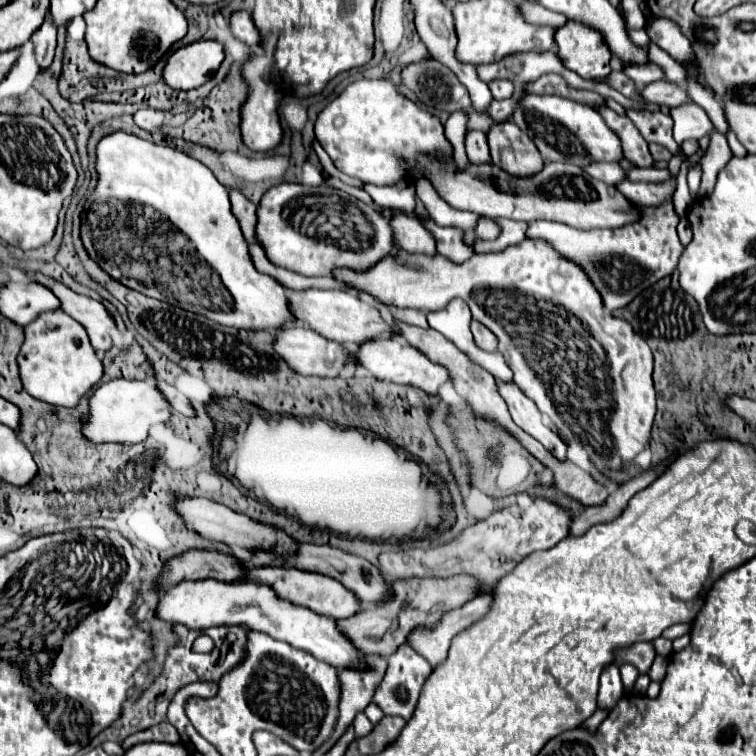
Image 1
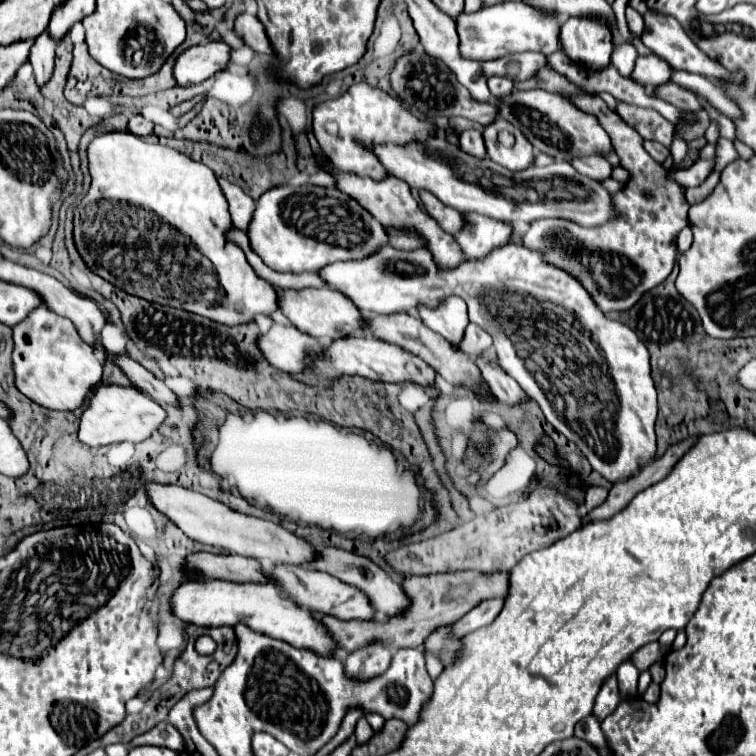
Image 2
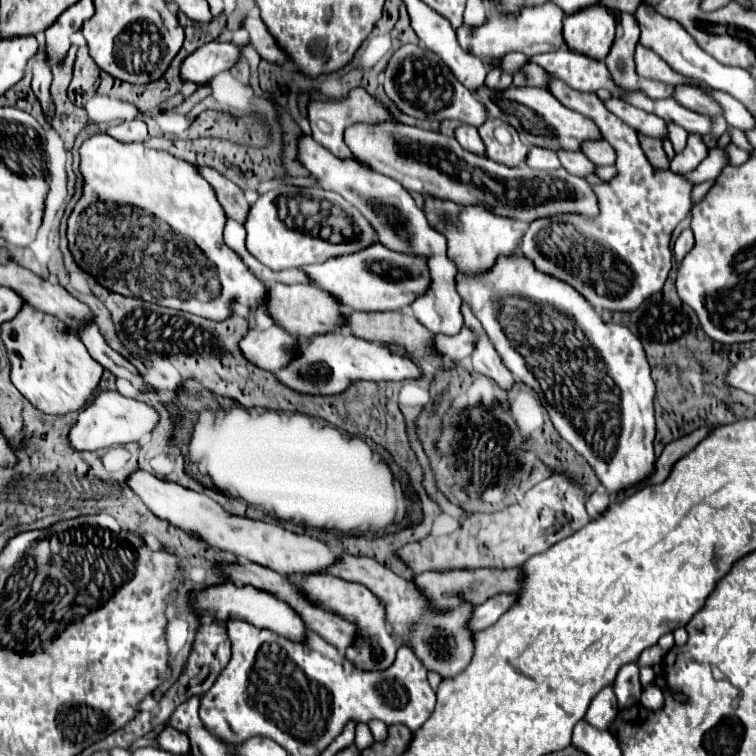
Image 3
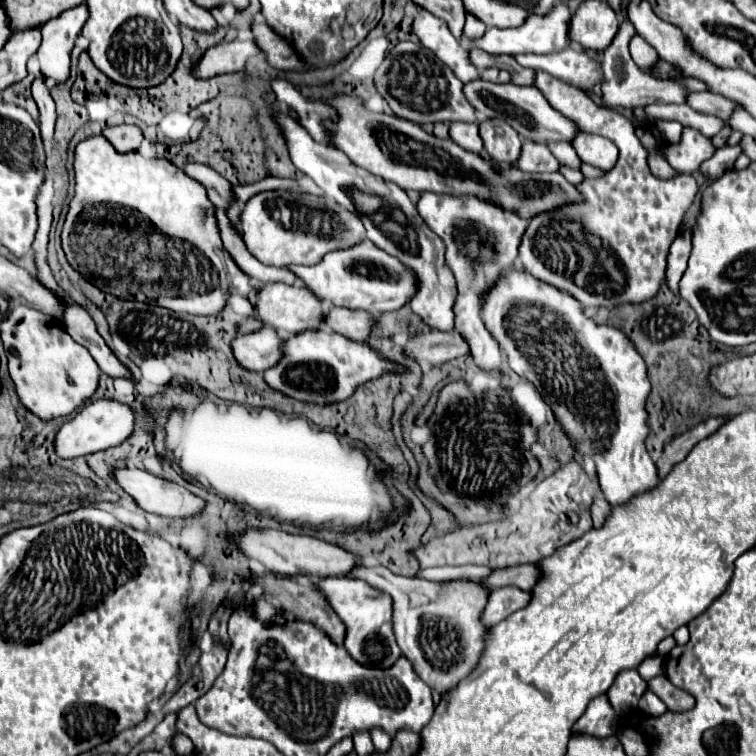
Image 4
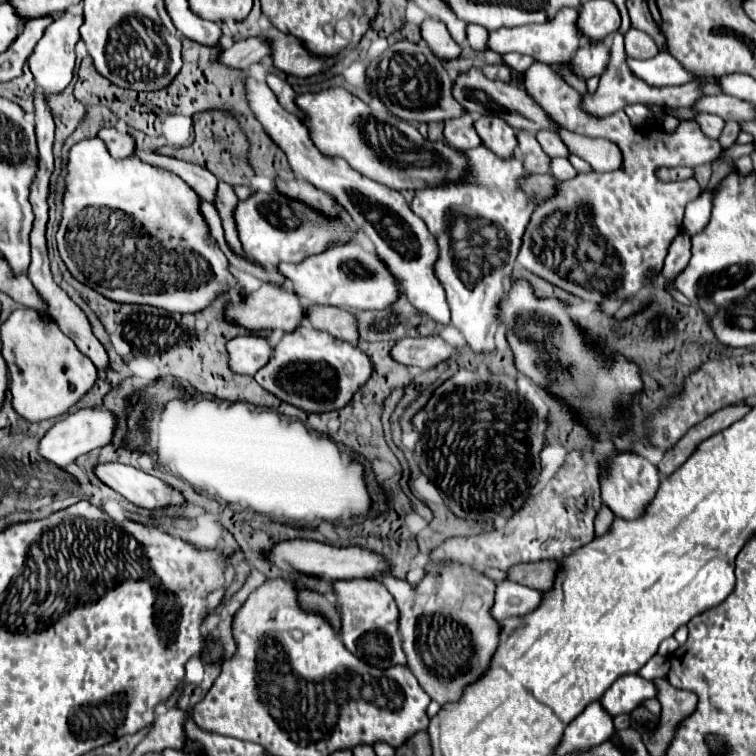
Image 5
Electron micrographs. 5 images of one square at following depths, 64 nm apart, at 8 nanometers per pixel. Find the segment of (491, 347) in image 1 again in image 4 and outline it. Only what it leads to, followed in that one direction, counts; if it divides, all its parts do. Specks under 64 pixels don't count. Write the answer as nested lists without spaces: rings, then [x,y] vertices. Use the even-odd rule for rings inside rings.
[[[430,330],[408,338],[404,354],[412,360],[426,360],[432,366],[440,366],[448,360],[468,354],[468,344],[460,336],[454,338],[440,330]]]

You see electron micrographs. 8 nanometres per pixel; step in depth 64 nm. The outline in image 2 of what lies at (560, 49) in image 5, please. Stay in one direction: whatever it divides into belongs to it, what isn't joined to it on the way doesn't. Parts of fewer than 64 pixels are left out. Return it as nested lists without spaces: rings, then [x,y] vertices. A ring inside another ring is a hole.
[[[508,2],[496,6],[484,6],[476,14],[460,14],[458,20],[460,52],[470,60],[496,60],[510,52],[556,52],[560,44],[560,22],[558,14],[546,8],[536,8],[524,2]],[[538,48],[538,50],[530,50]]]

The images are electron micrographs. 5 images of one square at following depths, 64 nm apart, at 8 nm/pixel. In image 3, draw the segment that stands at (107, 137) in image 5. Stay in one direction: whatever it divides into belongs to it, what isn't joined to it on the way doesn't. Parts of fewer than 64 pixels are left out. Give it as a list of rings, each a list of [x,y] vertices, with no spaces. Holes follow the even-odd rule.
[[[126,120],[120,126],[108,128],[106,134],[112,136],[114,140],[118,140],[120,144],[132,144],[132,142],[144,142],[148,128],[142,120]]]

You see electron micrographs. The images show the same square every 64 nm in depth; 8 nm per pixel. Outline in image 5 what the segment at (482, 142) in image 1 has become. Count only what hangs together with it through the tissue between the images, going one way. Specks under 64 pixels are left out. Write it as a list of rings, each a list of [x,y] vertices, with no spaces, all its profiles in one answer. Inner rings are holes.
[[[462,114],[460,118],[452,118],[444,122],[444,138],[450,146],[458,150],[470,150],[480,146],[480,138],[476,136],[472,118],[468,114]]]

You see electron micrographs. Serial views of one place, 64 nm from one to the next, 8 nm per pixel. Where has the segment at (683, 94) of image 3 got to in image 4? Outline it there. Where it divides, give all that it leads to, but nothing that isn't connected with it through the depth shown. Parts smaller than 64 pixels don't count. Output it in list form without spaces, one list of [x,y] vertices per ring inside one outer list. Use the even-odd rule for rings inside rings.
[[[694,92],[692,96],[688,96],[688,106],[694,108],[696,112],[712,114],[712,116],[718,116],[724,122],[728,122],[734,108],[738,106],[738,102],[734,102],[722,94],[714,94],[714,92]]]

